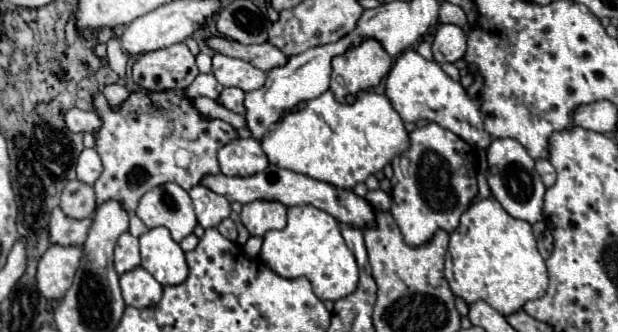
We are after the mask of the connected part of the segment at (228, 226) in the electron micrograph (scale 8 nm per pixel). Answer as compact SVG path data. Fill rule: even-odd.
M226 218L226 220L222 220L222 222L220 222L220 226L218 226L218 232L220 232L224 238L232 240L232 242L236 242L236 238L238 238L236 224L234 224L230 218Z

